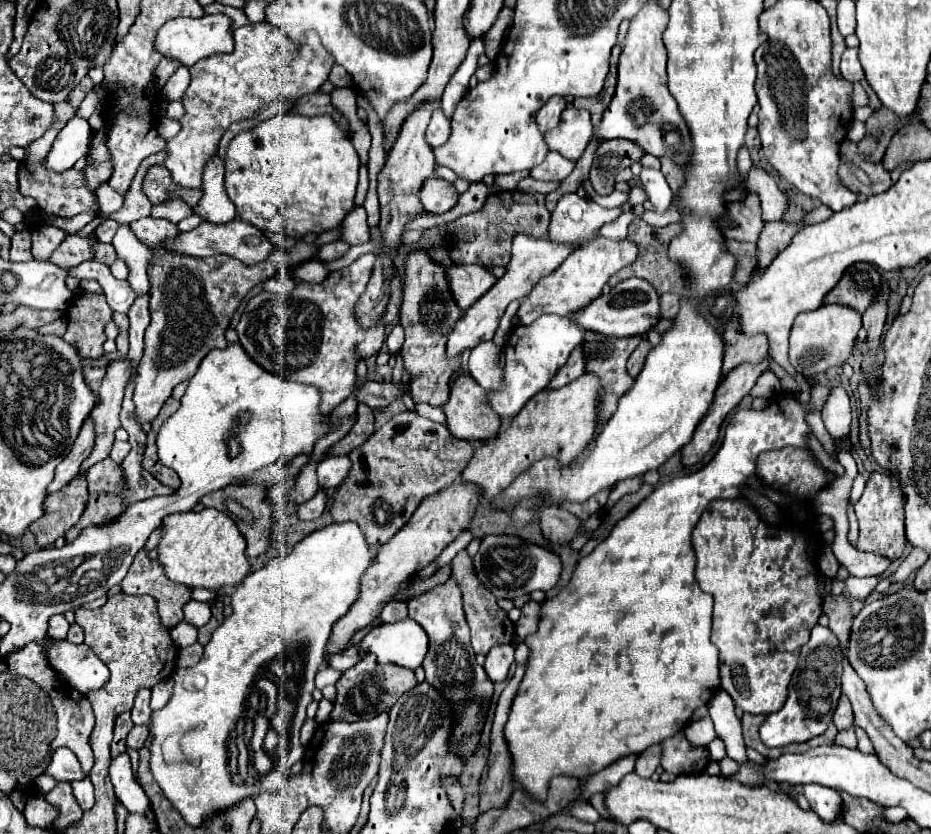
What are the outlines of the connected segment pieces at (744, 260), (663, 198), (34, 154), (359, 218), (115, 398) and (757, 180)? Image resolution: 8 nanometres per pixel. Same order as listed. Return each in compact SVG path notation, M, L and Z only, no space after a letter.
M727 241L729 251L737 257L737 271L735 271L735 281L745 283L751 275L751 271L757 267L757 245L749 241Z
M643 169L639 177L641 177L643 189L645 189L649 201L655 205L655 211L665 213L671 207L673 191L669 189L663 173L657 169Z
M69 101L55 103L55 109L57 109L57 111L55 111L55 125L53 125L43 137L39 137L37 141L33 141L33 143L27 147L29 157L27 157L27 161L23 161L23 165L19 167L19 187L21 187L21 193L33 197L33 199L39 203L39 207L41 207L45 213L53 215L53 217L73 217L73 215L87 213L87 211L101 215L99 199L97 199L97 195L87 187L83 171L71 169L71 171L63 171L63 173L47 173L47 171L43 169L43 157L45 157L45 153L50 151L58 132L66 125L67 121L75 115L75 109L71 107Z
M357 205L339 227L341 235L339 241L345 241L349 245L361 245L365 241L369 241L369 227L367 227L367 213L363 209L363 205Z
M125 355L123 359L115 359L107 365L107 373L99 385L99 405L91 411L93 421L95 421L95 449L91 453L91 457L87 457L87 461L83 463L83 471L85 473L91 465L95 465L97 461L105 459L111 453L111 445L113 445L113 433L117 427L121 427L119 423L119 411L121 411L121 403L123 403L123 395L125 395L125 387L133 375L131 369L131 361Z
M753 167L749 171L749 181L743 181L743 187L747 193L757 193L761 199L761 209L763 209L763 221L775 221L783 217L787 199L783 191L779 191L775 179L767 175L761 167Z

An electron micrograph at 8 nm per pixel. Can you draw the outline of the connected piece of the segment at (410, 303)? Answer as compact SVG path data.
M415 249L405 257L405 289L401 305L401 325L405 329L405 343L401 347L401 359L409 373L409 391L415 403L429 403L441 407L449 397L449 379L461 367L461 355L447 355L447 337L455 323L463 317L463 309L455 303L447 269L435 263L427 249Z

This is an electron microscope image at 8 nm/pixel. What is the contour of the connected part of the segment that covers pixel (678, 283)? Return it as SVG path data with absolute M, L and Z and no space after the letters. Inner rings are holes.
M635 219L635 221L629 225L629 235L627 235L627 237L639 245L639 257L637 257L635 263L631 263L629 267L623 267L619 273L615 273L615 275L609 279L609 285L613 287L613 285L617 285L619 281L629 279L629 277L641 277L641 279L649 281L659 295L663 295L663 293L675 293L675 295L687 293L687 291L685 291L685 281L683 281L683 271L681 271L675 263L671 263L669 257L667 257L667 245L669 245L669 241L671 241L679 231L681 231L679 225L667 225L667 227L657 229L657 227L651 227L651 225L643 223L641 219Z

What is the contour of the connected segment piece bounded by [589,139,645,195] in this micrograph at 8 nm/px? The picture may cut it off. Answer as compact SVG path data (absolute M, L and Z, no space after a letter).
M609 139L603 141L597 149L589 181L599 195L609 195L615 185L617 171L629 167L631 163L639 161L645 151L629 139Z

